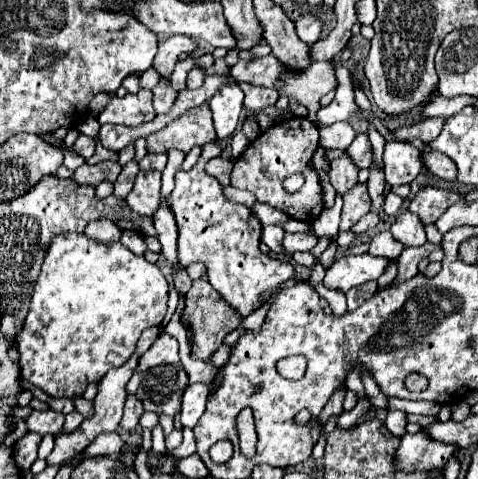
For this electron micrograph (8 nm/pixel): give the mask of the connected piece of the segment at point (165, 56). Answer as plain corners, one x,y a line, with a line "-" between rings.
171,37
167,39
165,43
159,45
159,53
153,61
153,67
161,73
161,75
167,75
171,73
171,69
175,67
177,63
177,57
181,53
185,55
191,55
199,45
195,41
191,41
191,37

